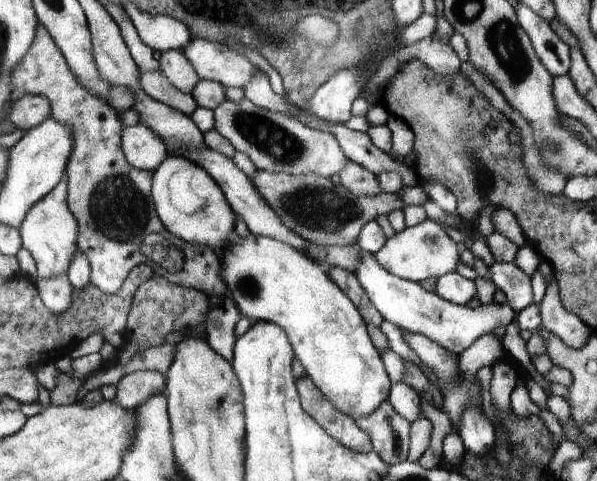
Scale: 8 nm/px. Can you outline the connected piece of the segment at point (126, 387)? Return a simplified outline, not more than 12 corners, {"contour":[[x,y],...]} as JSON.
{"contour":[[162,372],[127,373],[114,401],[135,411],[167,394]]}

